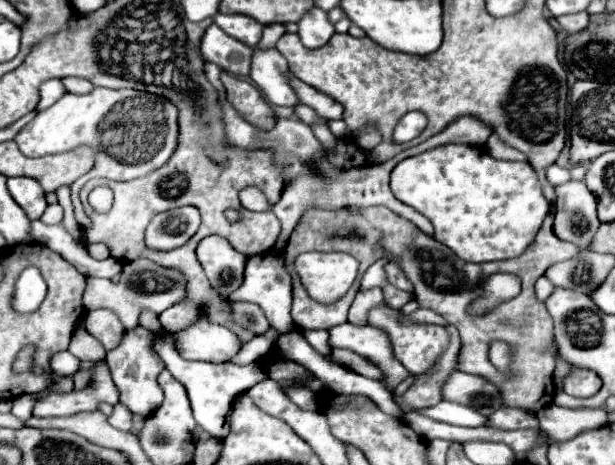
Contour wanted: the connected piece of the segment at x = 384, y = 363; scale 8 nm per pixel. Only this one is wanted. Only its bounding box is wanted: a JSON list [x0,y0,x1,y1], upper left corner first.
[330,323,408,391]

